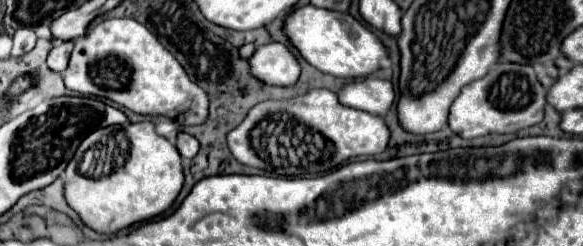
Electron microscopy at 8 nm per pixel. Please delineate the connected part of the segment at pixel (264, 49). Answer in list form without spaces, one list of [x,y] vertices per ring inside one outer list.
[[[265,44],[255,50],[249,58],[249,74],[263,84],[271,86],[293,86],[299,80],[299,64],[287,44]]]

